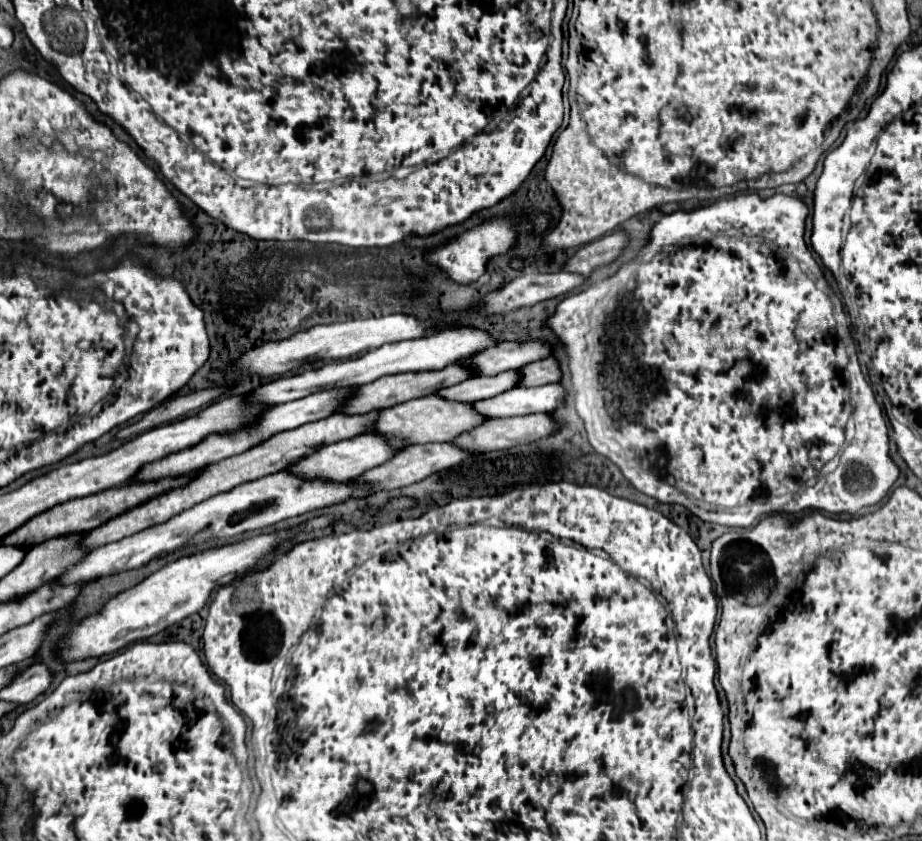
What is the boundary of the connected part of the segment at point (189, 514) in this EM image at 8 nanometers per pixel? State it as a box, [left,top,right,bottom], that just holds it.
[54,503,214,587]

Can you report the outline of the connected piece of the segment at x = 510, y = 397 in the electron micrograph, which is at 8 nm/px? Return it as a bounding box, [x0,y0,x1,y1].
[472,383,564,417]

